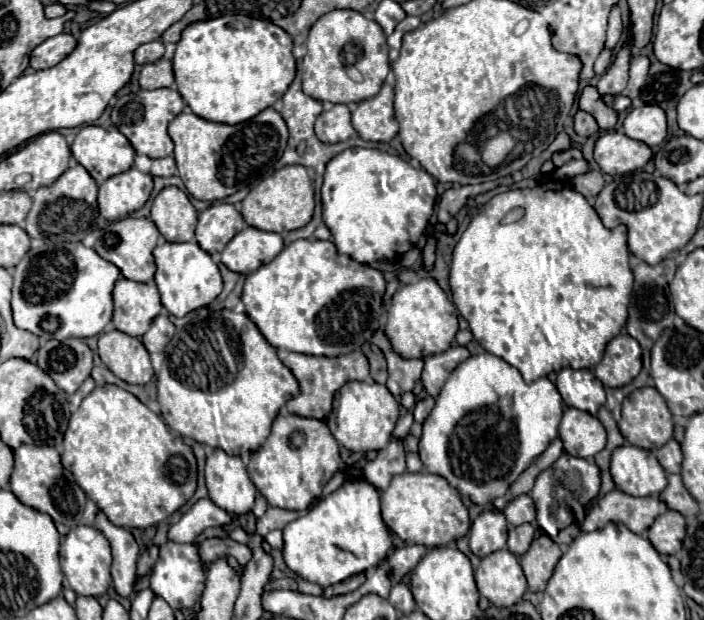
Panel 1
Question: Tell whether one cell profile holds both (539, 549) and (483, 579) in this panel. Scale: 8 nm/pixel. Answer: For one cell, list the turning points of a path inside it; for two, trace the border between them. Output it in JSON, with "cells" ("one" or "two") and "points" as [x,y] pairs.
{"cells":"two","points":[[518,558],[528,583],[528,592]]}

